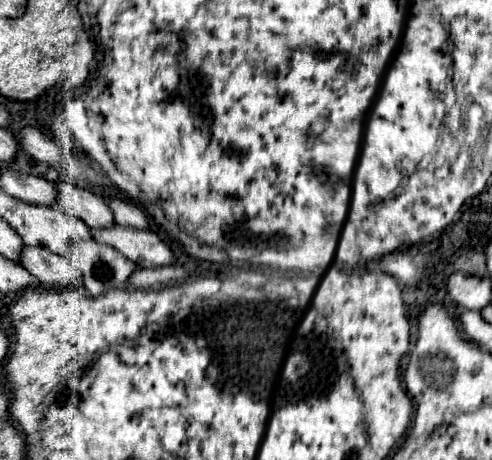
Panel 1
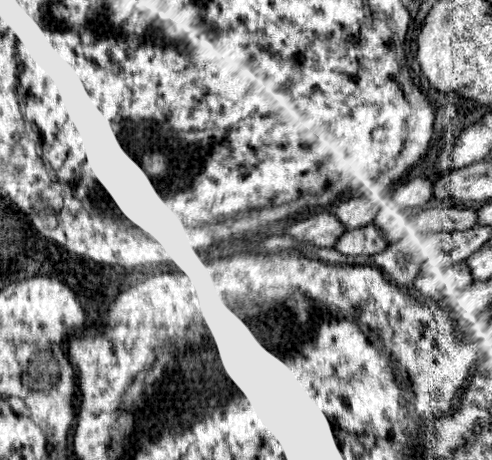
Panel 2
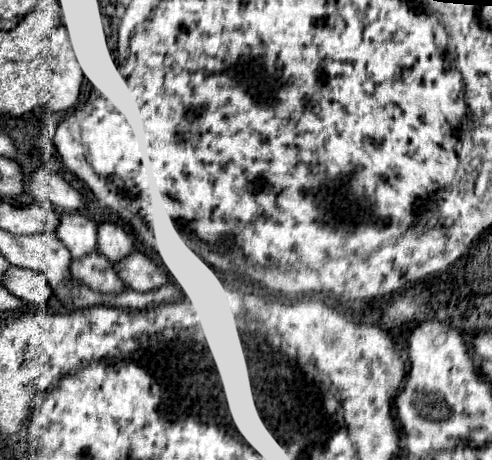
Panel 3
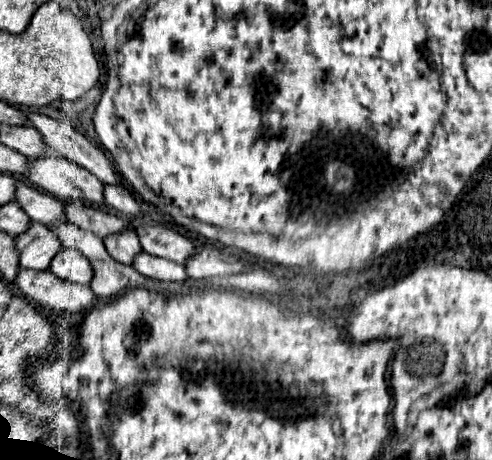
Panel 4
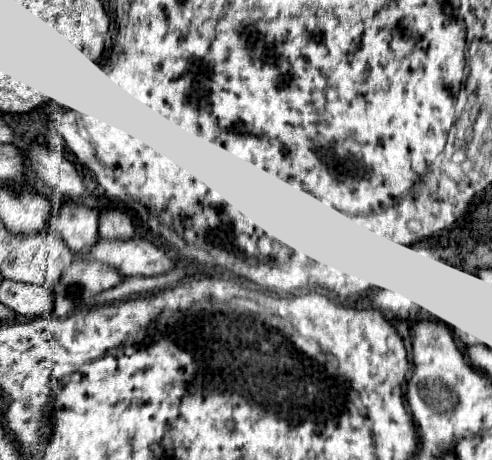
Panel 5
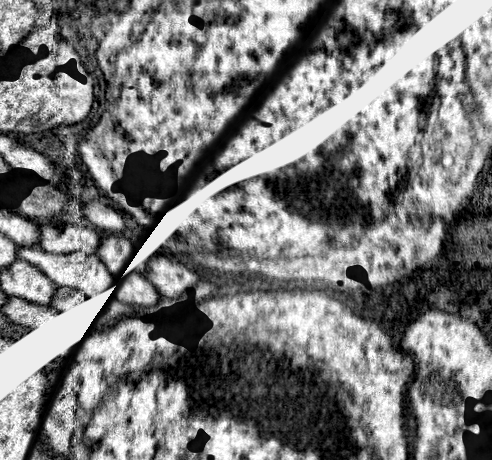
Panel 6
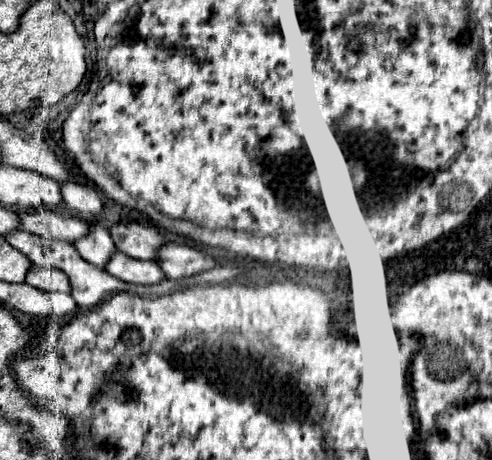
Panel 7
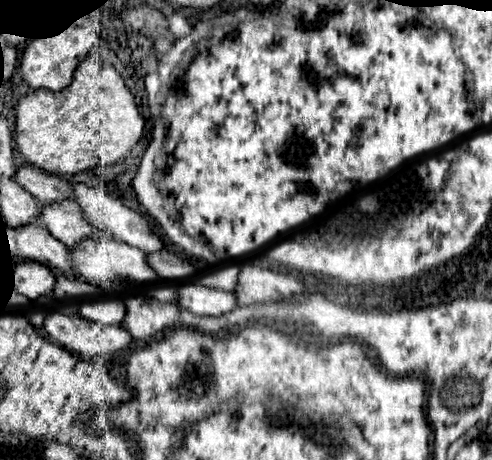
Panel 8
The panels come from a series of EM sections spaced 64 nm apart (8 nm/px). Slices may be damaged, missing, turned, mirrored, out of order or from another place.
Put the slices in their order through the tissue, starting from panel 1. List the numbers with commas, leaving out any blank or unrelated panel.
1, 5, 3, 6, 2, 7, 4, 8

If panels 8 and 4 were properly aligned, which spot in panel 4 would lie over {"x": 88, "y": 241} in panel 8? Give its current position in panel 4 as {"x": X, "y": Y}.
{"x": 57, "y": 165}

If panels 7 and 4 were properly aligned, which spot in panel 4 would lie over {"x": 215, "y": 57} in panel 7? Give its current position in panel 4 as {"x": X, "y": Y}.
{"x": 218, "y": 52}

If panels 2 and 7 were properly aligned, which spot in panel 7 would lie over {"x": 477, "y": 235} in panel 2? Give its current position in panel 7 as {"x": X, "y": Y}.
{"x": 11, "y": 233}

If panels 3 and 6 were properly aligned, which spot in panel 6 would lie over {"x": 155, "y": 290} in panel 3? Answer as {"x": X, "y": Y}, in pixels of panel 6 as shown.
{"x": 180, "y": 289}

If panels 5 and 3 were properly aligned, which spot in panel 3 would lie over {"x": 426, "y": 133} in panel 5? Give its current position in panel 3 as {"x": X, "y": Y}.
{"x": 435, "y": 168}

